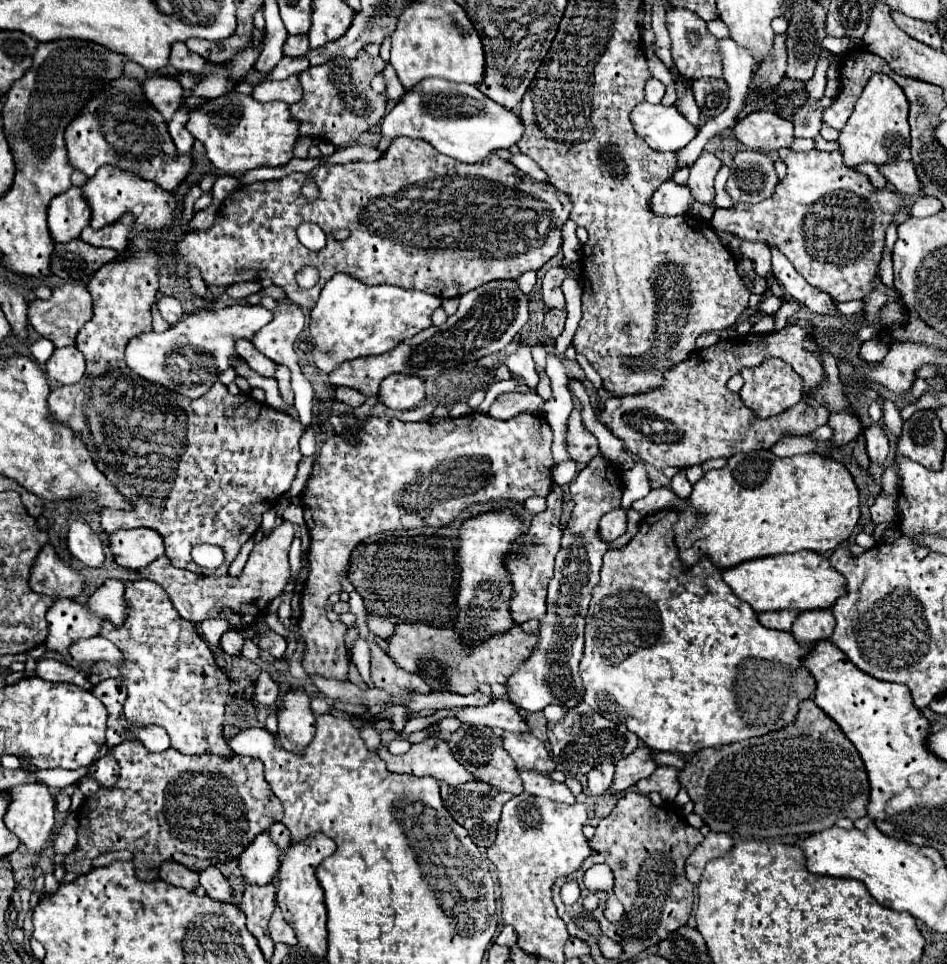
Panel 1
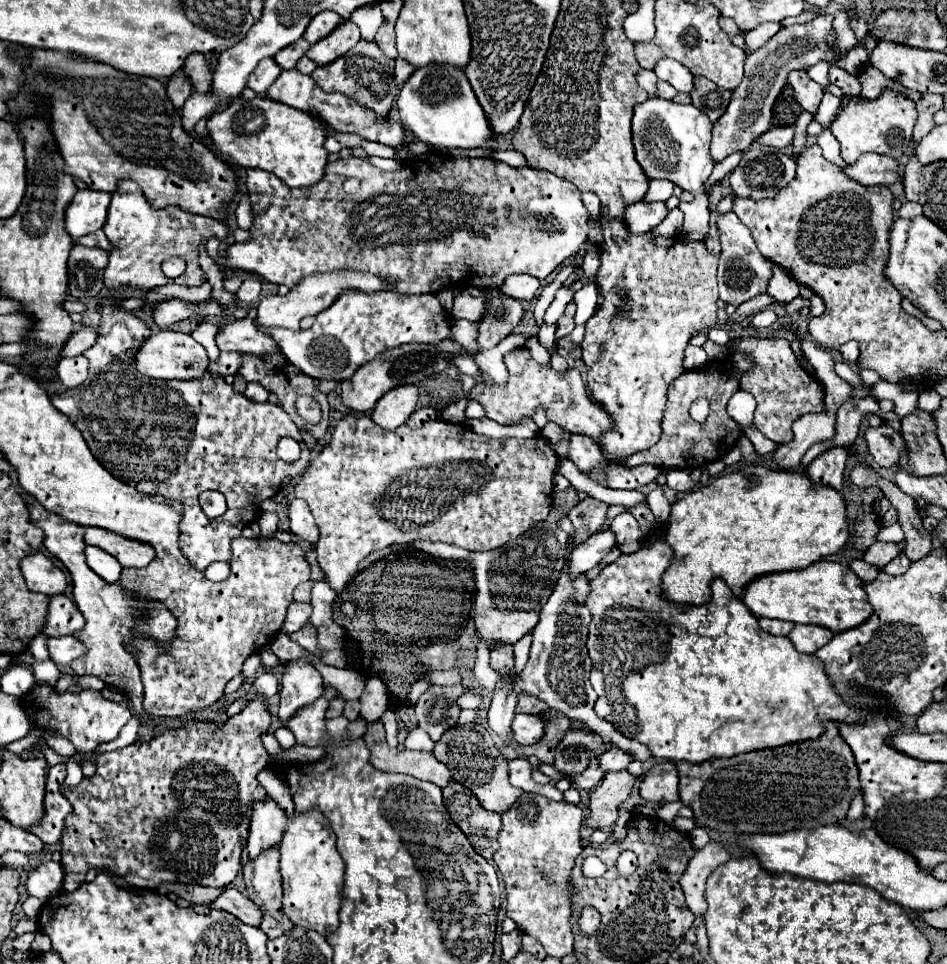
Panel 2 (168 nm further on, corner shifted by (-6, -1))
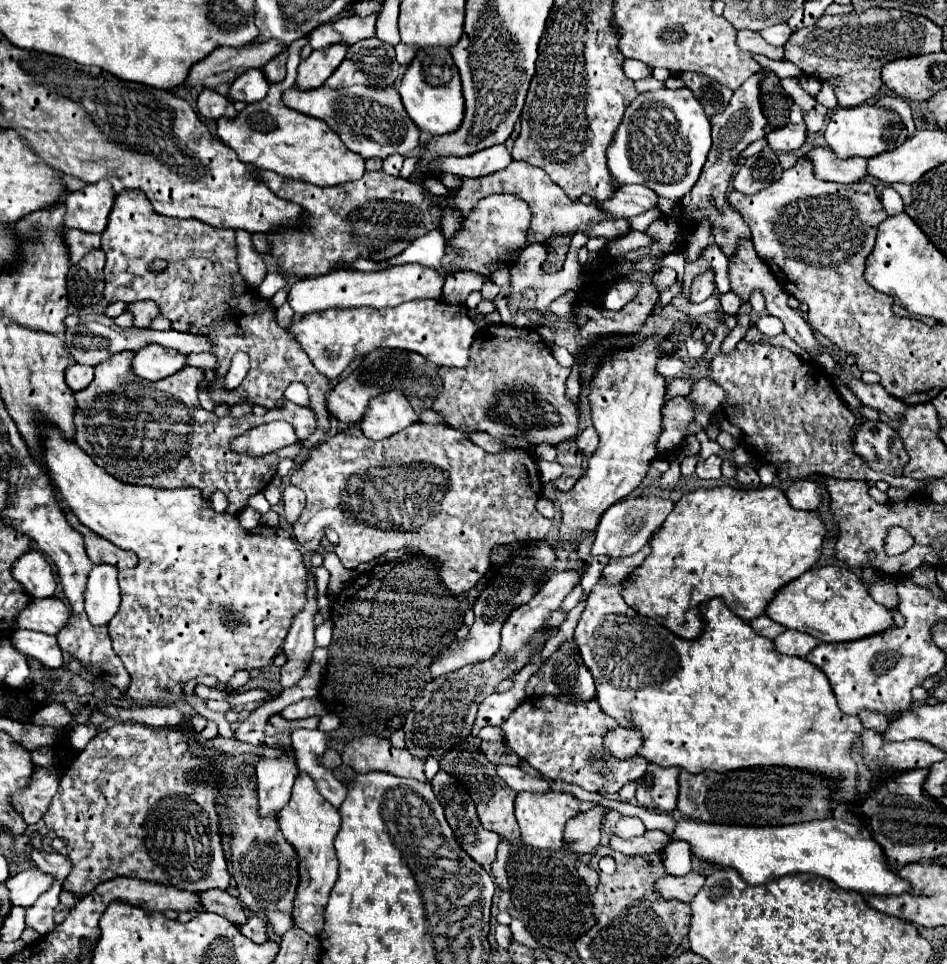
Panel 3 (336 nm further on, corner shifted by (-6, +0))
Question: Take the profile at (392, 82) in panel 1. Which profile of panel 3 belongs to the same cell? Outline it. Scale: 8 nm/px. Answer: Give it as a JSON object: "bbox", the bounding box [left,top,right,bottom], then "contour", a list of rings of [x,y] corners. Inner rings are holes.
{"bbox":[396,44,418,66],"contour":[[[398,44],[396,46],[396,60],[400,66],[408,66],[408,62],[412,62],[412,58],[416,56],[418,48],[416,46],[404,46],[404,44]]]}

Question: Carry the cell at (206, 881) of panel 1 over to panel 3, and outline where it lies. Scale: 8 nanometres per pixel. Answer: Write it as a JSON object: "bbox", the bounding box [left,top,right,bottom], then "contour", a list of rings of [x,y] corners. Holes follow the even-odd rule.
{"bbox":[240,916,270,944],"contour":[[[258,916],[248,918],[248,922],[240,928],[240,932],[246,934],[246,936],[248,936],[252,942],[256,942],[256,944],[264,944],[264,942],[270,940],[268,928],[266,928],[266,924],[264,924]]]}

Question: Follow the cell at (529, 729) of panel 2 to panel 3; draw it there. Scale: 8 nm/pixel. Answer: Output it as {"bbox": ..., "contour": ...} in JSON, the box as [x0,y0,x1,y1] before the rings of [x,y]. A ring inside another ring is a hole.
{"bbox":[502,696,648,794],"contour":[[[536,696],[524,700],[502,724],[506,744],[544,778],[564,780],[582,786],[588,792],[616,794],[626,782],[644,774],[648,762],[640,756],[618,760],[604,750],[604,734],[616,728],[616,720],[608,716],[596,698],[586,702],[560,702],[554,696]]]}

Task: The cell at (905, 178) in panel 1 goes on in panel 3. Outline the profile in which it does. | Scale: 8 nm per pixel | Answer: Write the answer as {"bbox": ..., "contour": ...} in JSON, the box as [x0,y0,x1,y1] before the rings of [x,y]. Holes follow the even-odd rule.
{"bbox":[808,148,866,184],"contour":[[[812,148],[808,152],[808,160],[812,162],[814,176],[826,182],[842,182],[842,184],[852,184],[862,178],[866,158],[850,158],[850,160],[840,160],[832,150],[828,148]]]}

